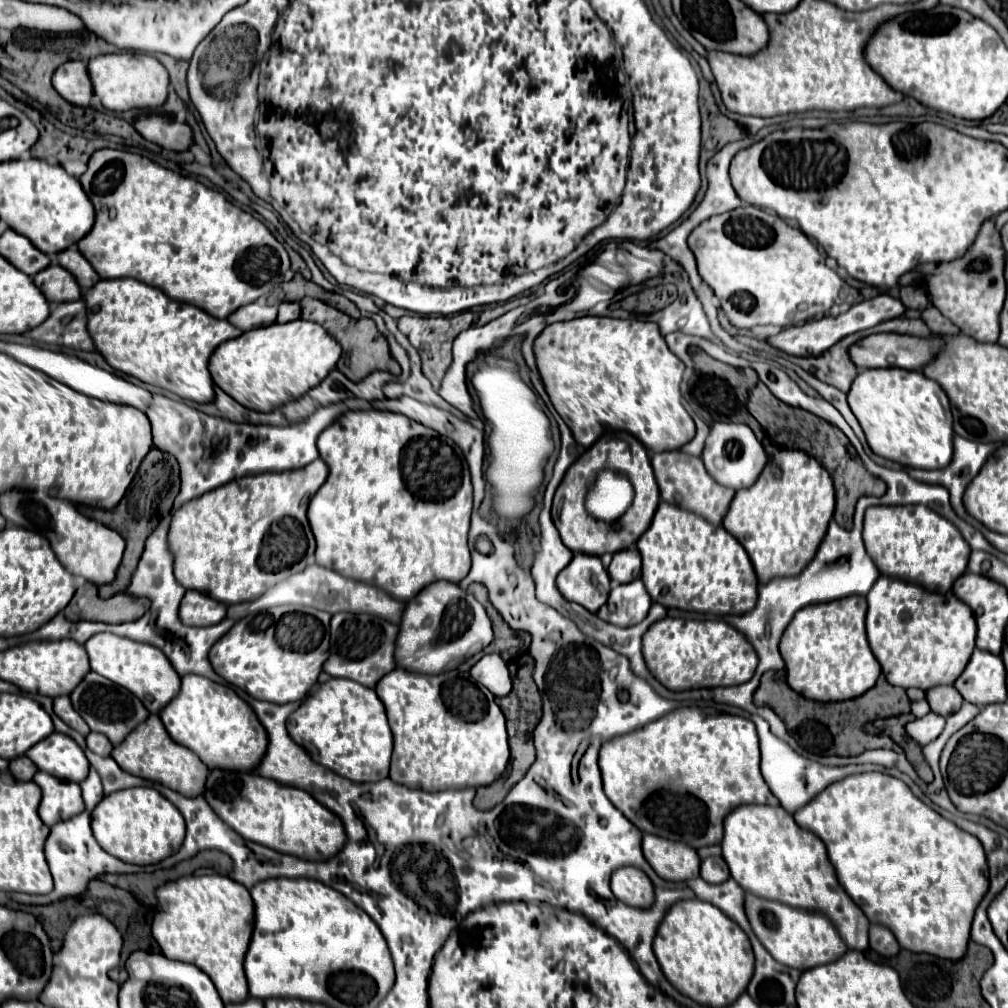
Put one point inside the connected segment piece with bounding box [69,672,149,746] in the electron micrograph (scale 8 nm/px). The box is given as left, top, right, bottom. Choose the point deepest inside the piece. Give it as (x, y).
(107, 708)

